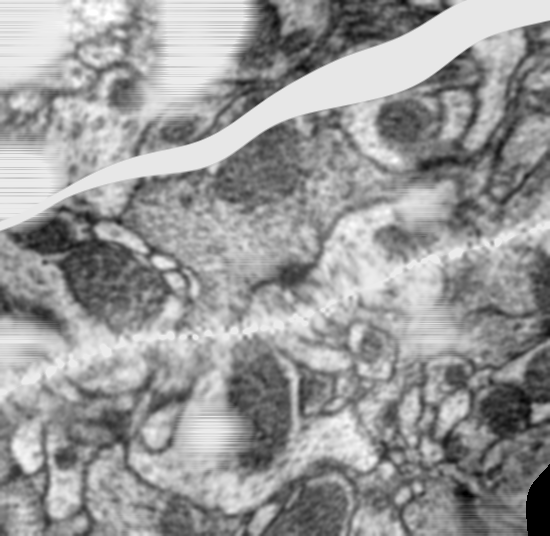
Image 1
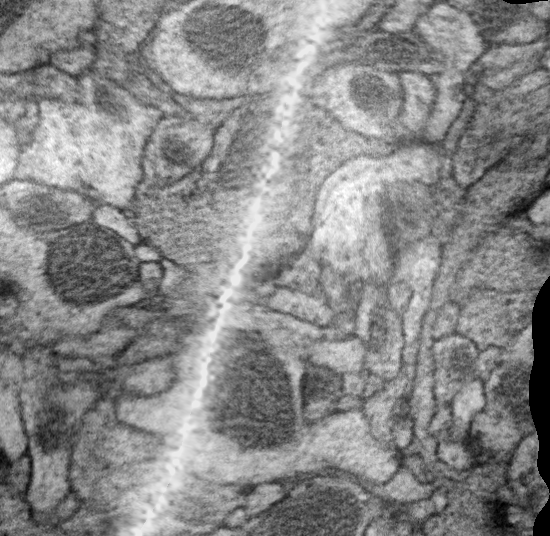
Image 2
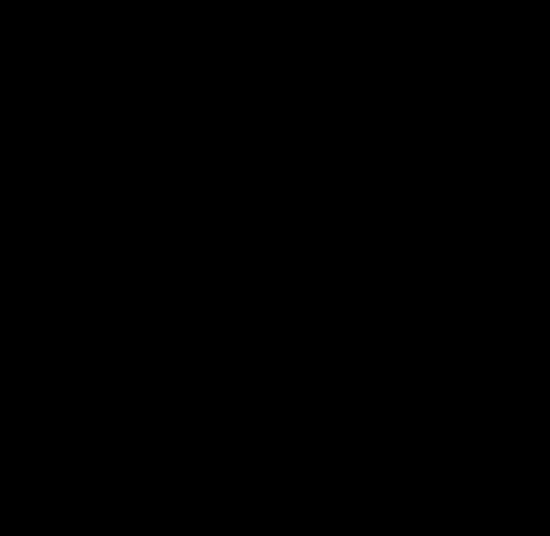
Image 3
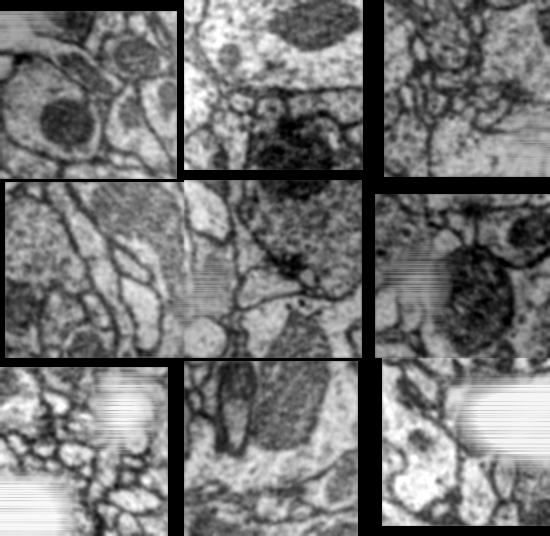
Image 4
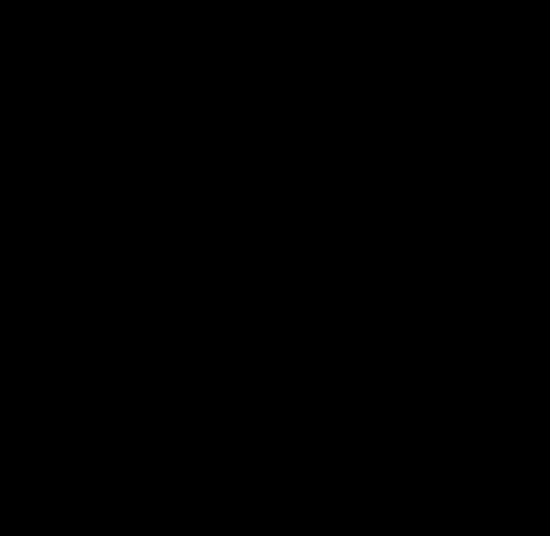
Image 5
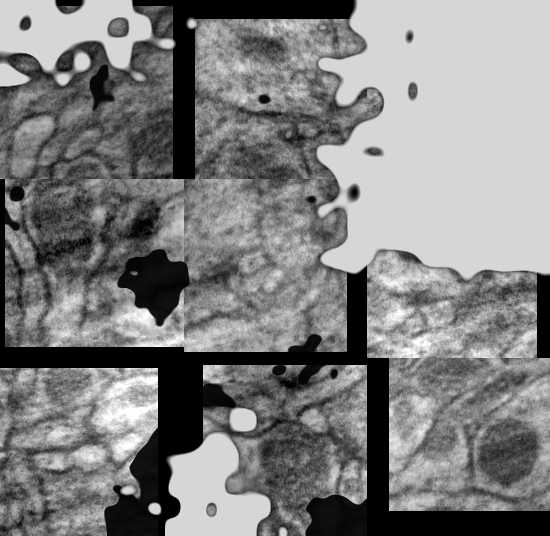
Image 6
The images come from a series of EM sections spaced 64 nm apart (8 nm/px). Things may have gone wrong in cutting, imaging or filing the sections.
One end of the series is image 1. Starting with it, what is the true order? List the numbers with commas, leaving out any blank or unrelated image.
1, 2, 4, 6

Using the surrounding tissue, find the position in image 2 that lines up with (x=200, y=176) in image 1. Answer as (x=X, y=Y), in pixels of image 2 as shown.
(x=200, y=174)

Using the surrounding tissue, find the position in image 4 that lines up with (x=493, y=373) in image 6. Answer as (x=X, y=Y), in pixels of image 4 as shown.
(x=89, y=57)

